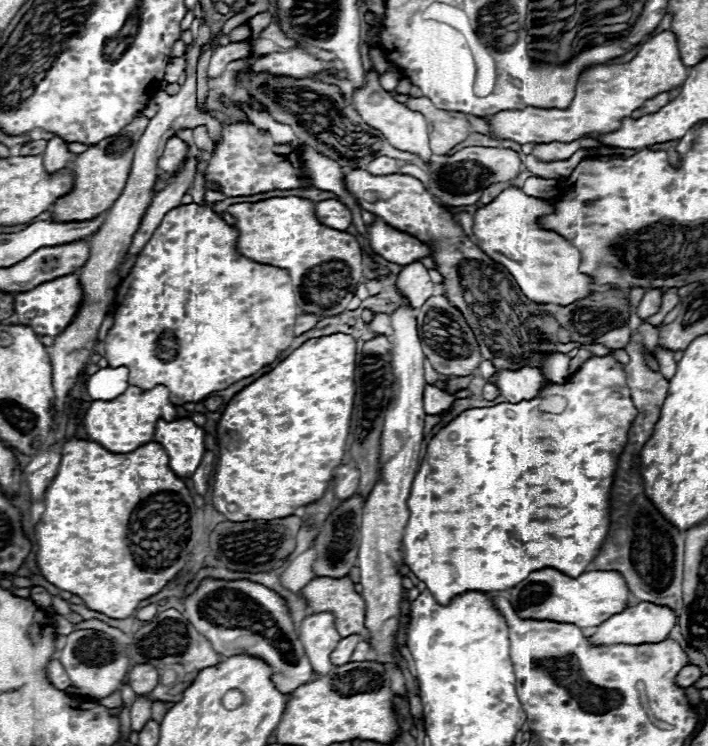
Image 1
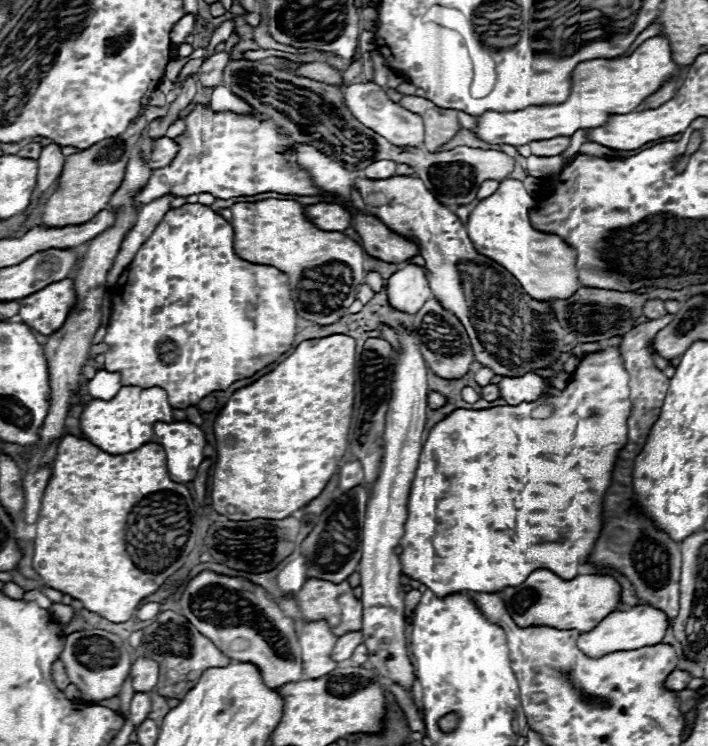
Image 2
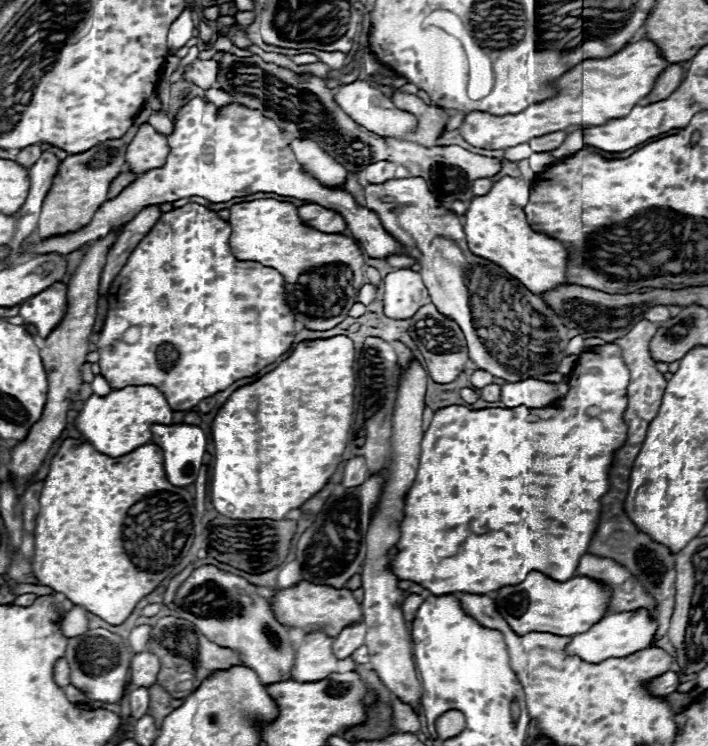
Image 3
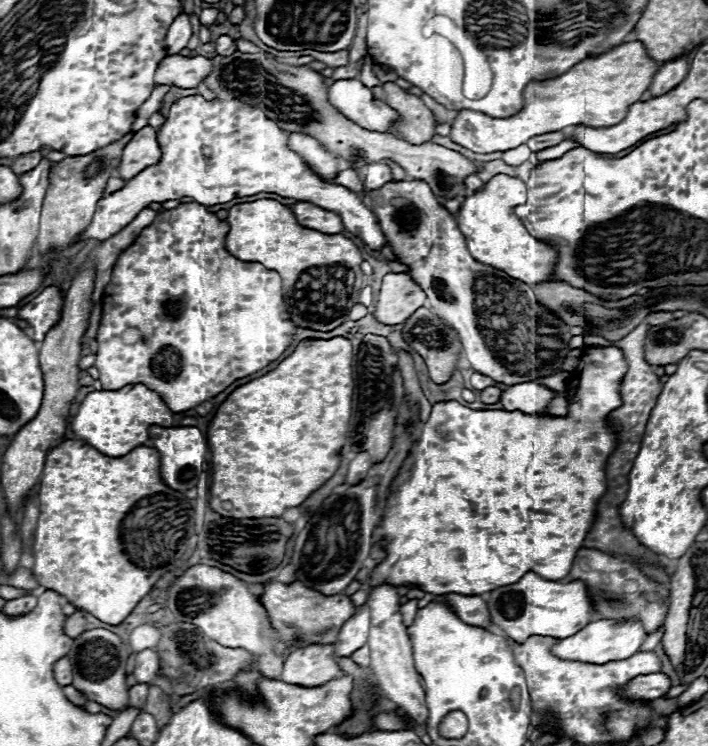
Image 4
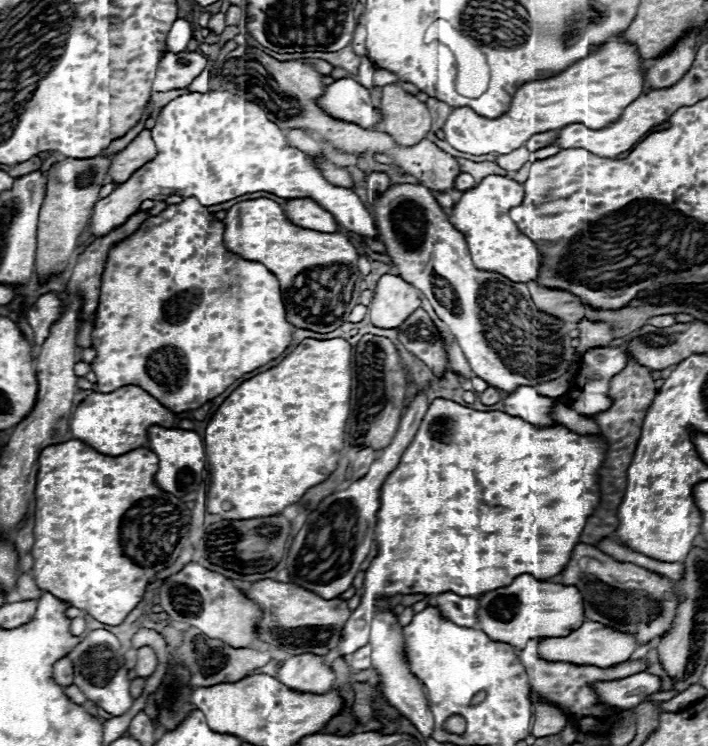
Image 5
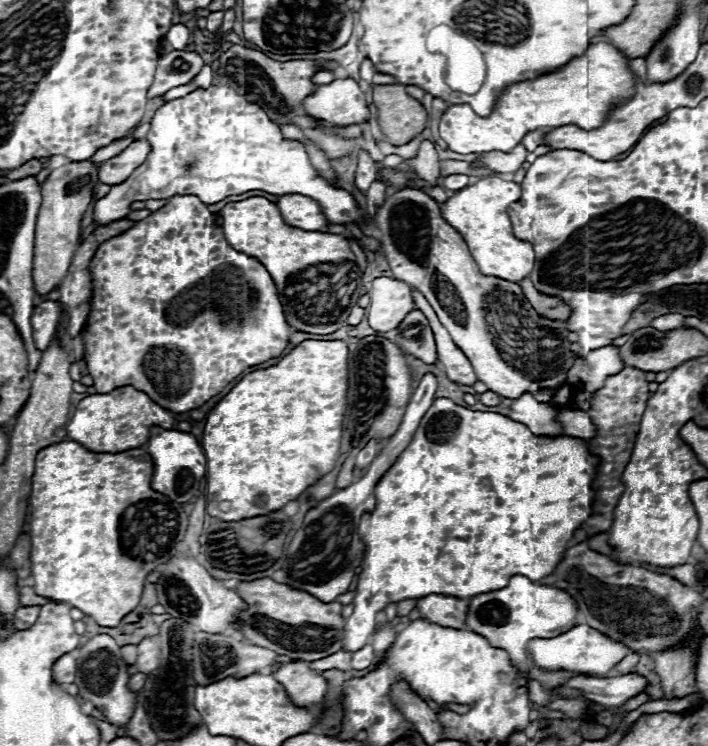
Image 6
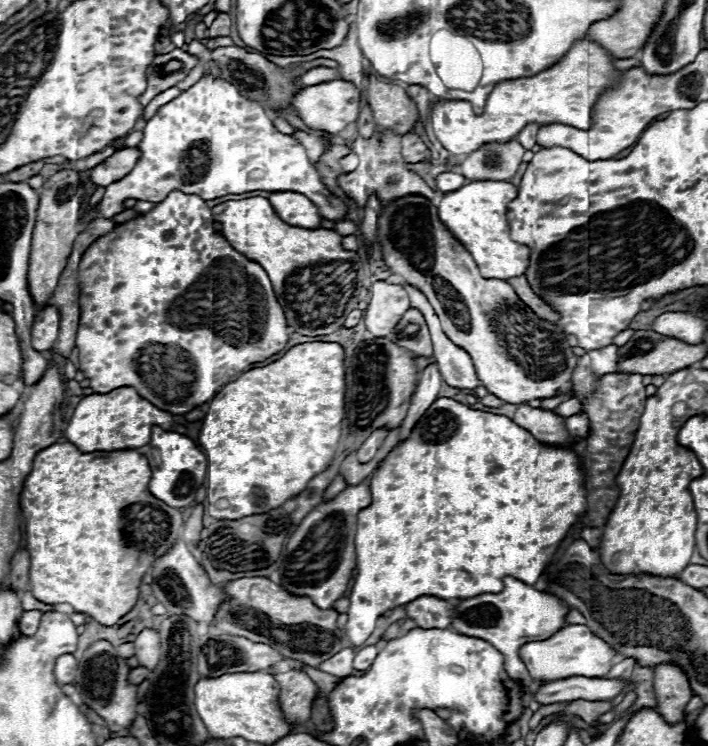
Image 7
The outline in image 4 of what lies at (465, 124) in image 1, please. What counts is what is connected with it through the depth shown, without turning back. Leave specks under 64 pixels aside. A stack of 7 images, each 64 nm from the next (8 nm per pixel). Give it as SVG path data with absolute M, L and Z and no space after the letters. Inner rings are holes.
M394 82L384 84L386 90L386 104L400 112L400 122L392 128L392 134L398 138L404 138L410 144L424 144L430 142L432 136L436 136L436 116L432 110L424 106L424 102L408 94L406 90L398 88Z

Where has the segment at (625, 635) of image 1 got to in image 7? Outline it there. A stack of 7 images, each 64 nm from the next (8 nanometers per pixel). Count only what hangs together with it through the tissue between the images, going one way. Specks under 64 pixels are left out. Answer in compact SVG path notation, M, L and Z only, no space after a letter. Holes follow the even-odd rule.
M570 624L556 632L552 638L534 640L520 648L520 658L524 660L532 680L538 682L552 682L570 676L588 676L588 678L604 678L610 672L612 660L616 658L616 650L598 638L588 626L584 624Z

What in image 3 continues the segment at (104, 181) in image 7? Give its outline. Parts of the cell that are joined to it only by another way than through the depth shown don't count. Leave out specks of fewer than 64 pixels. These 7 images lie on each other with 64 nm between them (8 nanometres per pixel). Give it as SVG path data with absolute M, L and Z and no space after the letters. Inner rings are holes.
M142 124L140 132L128 146L126 166L134 172L146 172L152 168L160 168L168 158L170 146L166 136L158 134L150 124Z

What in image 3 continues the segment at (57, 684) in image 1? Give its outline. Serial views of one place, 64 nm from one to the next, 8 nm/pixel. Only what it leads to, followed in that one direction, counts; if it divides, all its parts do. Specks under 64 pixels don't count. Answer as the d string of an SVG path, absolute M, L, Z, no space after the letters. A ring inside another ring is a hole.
M60 658L56 664L54 664L54 682L58 686L68 686L70 684L70 676L68 676L68 662L64 658Z

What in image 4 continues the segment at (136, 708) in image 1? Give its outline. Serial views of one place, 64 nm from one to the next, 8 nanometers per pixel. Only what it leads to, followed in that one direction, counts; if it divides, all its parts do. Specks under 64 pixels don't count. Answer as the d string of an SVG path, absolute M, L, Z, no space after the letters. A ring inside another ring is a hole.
M134 684L130 688L130 706L136 706L136 708L142 708L146 704L146 698L148 698L148 684Z

